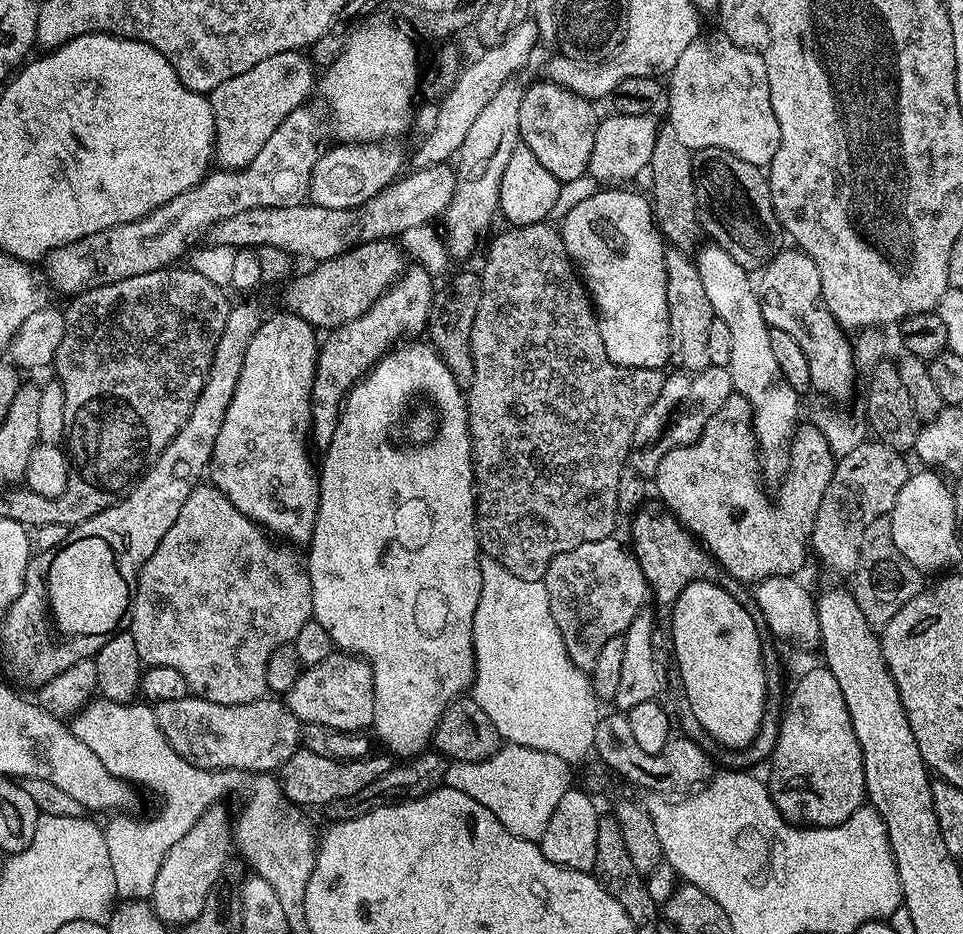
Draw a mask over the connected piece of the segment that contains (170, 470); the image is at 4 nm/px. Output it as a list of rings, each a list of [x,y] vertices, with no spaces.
[[[233,303],[229,307],[226,326],[222,329],[222,338],[218,338],[212,365],[202,386],[202,394],[198,394],[198,402],[194,402],[194,410],[190,410],[190,418],[186,418],[182,430],[178,430],[170,446],[162,450],[160,457],[144,473],[142,483],[133,484],[115,504],[110,505],[108,511],[94,514],[94,518],[86,518],[86,522],[75,525],[71,530],[76,536],[80,536],[80,532],[88,532],[88,536],[96,536],[96,540],[102,540],[116,538],[116,534],[136,534],[136,540],[140,538],[140,554],[153,555],[154,550],[158,550],[158,542],[166,538],[170,526],[174,526],[178,514],[182,514],[186,498],[190,498],[190,494],[209,471],[214,442],[218,438],[218,430],[222,430],[226,410],[234,398],[234,390],[246,362],[250,338],[258,334],[265,319],[266,312],[256,304]]]

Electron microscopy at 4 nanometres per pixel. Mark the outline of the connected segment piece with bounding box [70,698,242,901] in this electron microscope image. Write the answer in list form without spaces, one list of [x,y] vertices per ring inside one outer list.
[[[93,698],[71,717],[70,727],[74,735],[82,738],[82,742],[98,754],[102,766],[106,766],[110,774],[129,785],[141,784],[160,799],[160,812],[153,816],[139,820],[136,816],[116,814],[104,828],[106,850],[110,850],[110,866],[114,866],[117,897],[121,901],[148,900],[154,878],[158,878],[162,858],[170,854],[170,846],[174,846],[174,842],[182,842],[190,826],[202,819],[208,809],[227,801],[227,796],[239,786],[241,773],[199,768],[186,762],[186,758],[170,746],[166,734],[162,734],[155,707],[144,702],[119,704],[113,700]]]

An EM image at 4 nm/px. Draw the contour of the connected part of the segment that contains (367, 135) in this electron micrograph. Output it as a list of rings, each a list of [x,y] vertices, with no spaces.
[[[368,24],[365,28],[360,28],[356,33],[349,35],[345,39],[344,46],[337,54],[332,64],[323,69],[324,77],[319,77],[318,92],[324,95],[324,100],[328,103],[328,108],[332,111],[332,132],[340,142],[351,141],[382,141],[385,138],[395,137],[396,132],[404,132],[408,128],[408,123],[412,120],[412,99],[416,96],[416,83],[420,80],[420,68],[416,65],[416,44],[412,41],[412,36],[404,28],[395,28],[392,24]]]

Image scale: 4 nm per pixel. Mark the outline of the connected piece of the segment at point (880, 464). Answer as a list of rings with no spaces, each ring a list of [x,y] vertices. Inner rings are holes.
[[[868,438],[863,444],[854,447],[850,453],[839,457],[836,469],[830,478],[830,486],[826,486],[826,494],[822,494],[822,506],[818,506],[818,518],[814,522],[814,530],[810,541],[811,551],[832,572],[845,578],[851,577],[858,566],[858,550],[862,546],[862,534],[866,534],[866,526],[874,522],[874,518],[882,518],[891,513],[898,499],[898,494],[906,484],[910,468],[905,457],[898,450],[886,446],[881,440]]]

